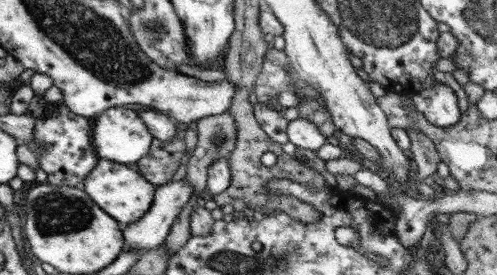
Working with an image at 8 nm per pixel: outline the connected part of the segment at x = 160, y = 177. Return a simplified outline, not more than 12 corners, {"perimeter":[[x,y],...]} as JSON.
{"perimeter":[[184,131],[131,166],[154,187],[169,182],[186,158]]}

